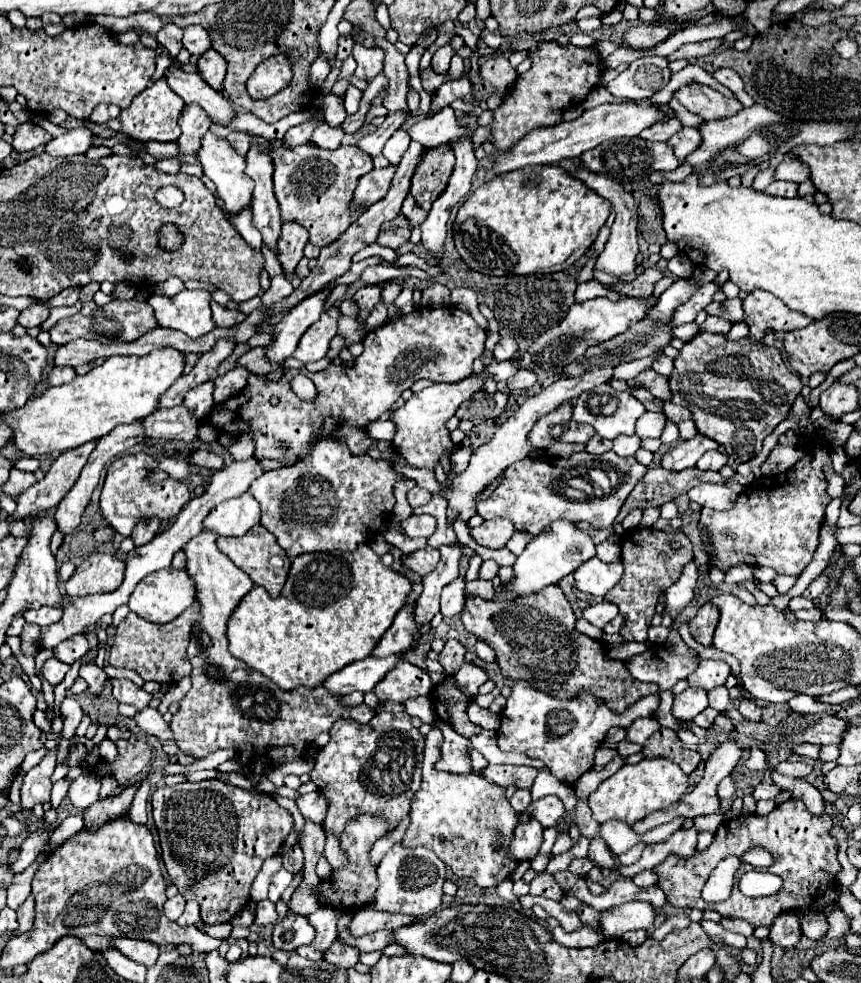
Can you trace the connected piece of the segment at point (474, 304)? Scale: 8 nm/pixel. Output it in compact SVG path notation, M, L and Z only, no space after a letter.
M454 288L452 290L452 304L460 306L462 310L470 312L474 316L477 324L487 333L488 321L478 310L478 298L476 292L472 288Z

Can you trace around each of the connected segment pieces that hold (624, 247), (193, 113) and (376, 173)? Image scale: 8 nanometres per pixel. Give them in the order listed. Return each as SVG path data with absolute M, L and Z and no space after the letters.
M582 168L580 172L574 174L576 178L580 178L588 188L592 188L596 194L600 194L602 198L610 200L616 208L616 220L612 224L612 234L604 246L604 250L600 252L600 256L596 258L596 264L594 264L594 270L598 272L606 272L610 276L626 276L626 274L632 274L634 268L636 268L636 254L638 254L638 238L636 238L636 220L638 220L638 214L636 214L636 202L634 202L634 196L630 192L626 192L618 182L606 178L604 174L592 174L590 170Z
M186 104L178 124L182 128L182 136L178 138L180 154L196 156L200 150L200 144L202 144L202 136L208 132L208 128L212 124L210 118L204 114L204 110L200 110L200 106Z
M390 166L390 168L382 168L382 170L370 170L368 174L364 174L358 182L358 188L354 190L352 204L354 206L362 204L364 208L370 208L374 202L384 198L384 194L390 188L394 170L396 170L396 166Z

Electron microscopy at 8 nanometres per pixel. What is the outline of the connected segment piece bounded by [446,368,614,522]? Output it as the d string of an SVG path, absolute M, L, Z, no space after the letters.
M596 368L596 370L592 370L592 372L582 374L580 378L570 378L570 380L560 380L560 382L556 382L556 384L550 384L550 386L544 388L540 394L530 396L530 398L496 430L494 438L492 438L490 442L486 442L484 446L480 446L480 448L472 454L466 472L462 472L460 476L456 476L456 478L452 480L452 492L446 494L446 500L448 500L448 522L452 522L454 518L460 518L460 520L466 520L466 522L468 522L468 520L476 514L476 502L474 502L474 498L476 498L476 494L478 494L480 490L484 490L484 486L488 486L488 480L492 480L496 474L500 474L502 470L506 470L512 462L518 462L518 460L526 458L528 452L534 450L534 448L528 444L526 436L528 436L528 432L532 430L532 426L536 424L538 418L546 416L548 412L552 412L554 408L558 408L562 402L576 400L582 392L592 390L592 388L600 386L602 382L610 380L612 372L614 372L612 368Z

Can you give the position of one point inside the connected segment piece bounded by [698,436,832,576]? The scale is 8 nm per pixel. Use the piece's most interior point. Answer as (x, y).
(775, 523)

